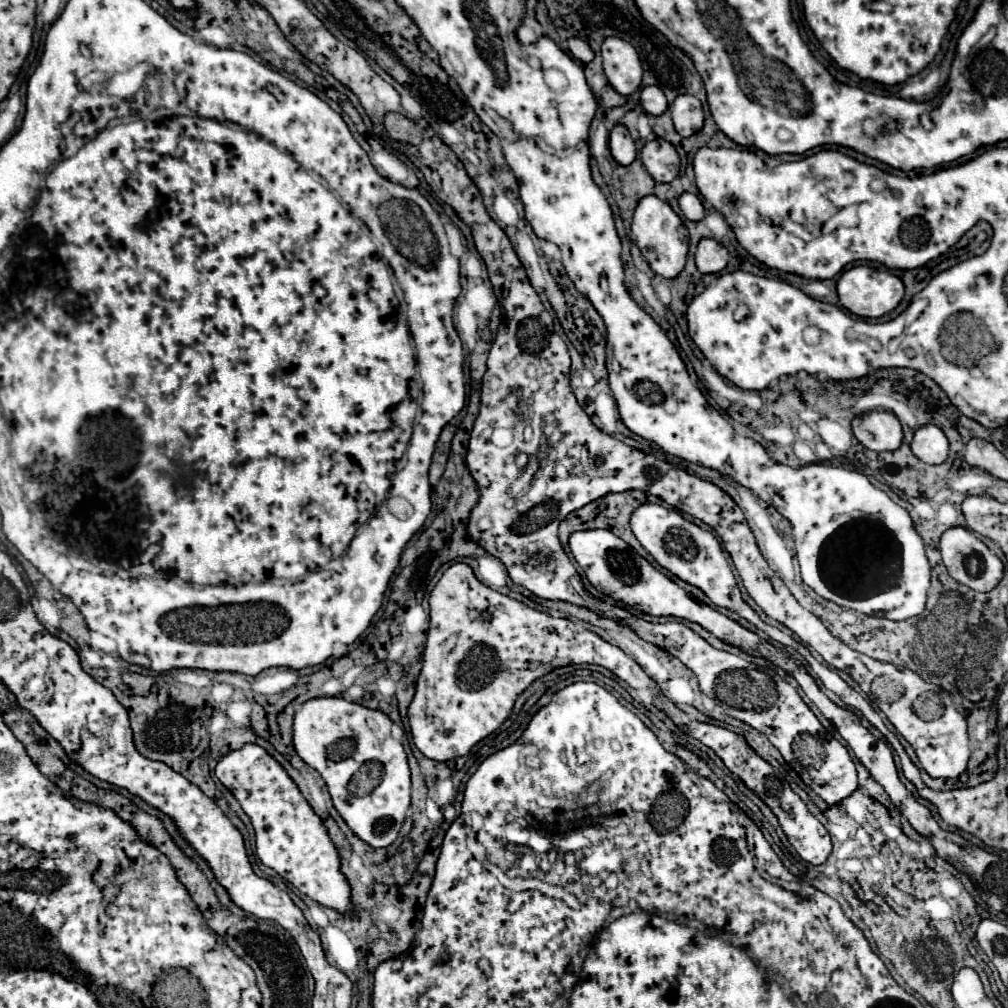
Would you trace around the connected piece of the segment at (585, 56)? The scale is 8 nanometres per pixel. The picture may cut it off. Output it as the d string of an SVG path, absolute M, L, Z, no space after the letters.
M572 37L572 39L568 41L568 49L570 49L570 53L572 53L576 59L580 59L582 63L590 63L590 61L594 59L594 51L590 49L590 45L588 45L586 41L578 39L578 37Z

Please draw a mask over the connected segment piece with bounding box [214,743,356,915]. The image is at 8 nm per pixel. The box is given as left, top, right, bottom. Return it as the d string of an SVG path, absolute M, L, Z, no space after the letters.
M246 743L220 757L214 769L226 789L234 793L256 831L260 861L280 873L298 891L320 905L332 907L342 915L354 915L350 883L340 869L340 855L332 843L324 821L314 813L286 769L260 745Z

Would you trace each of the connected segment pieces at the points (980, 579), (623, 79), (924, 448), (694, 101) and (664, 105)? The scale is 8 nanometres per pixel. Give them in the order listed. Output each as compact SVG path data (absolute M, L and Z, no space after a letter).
M952 527L940 539L940 551L948 573L962 585L974 591L992 591L1004 575L1004 565L1000 557L996 557L970 529L966 527Z
M608 37L602 43L602 59L606 77L620 95L630 95L640 87L642 63L636 49L628 41Z
M922 425L916 429L910 447L912 453L928 465L944 463L948 457L948 439L938 425Z
M678 95L670 107L670 113L672 113L674 127L682 137L694 135L704 125L702 103L694 95Z
M644 87L640 95L640 103L648 115L662 115L668 109L668 101L658 87Z

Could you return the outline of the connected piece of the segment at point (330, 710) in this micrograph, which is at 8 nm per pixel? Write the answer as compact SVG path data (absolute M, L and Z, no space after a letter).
M342 697L310 699L294 715L294 747L298 755L320 771L334 807L346 825L370 847L388 847L394 843L410 807L408 759L402 743L392 737L390 727L392 721L382 711Z

